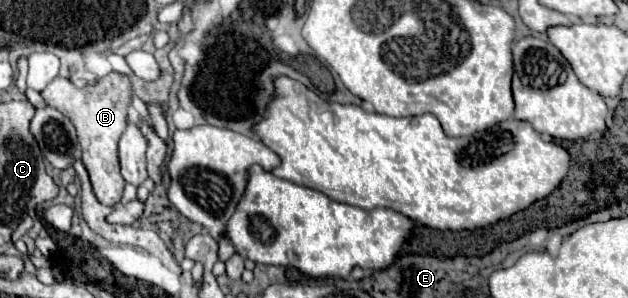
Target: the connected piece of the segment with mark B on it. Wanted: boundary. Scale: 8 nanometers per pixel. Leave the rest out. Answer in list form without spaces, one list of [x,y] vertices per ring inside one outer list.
[[[111,72],[105,78],[101,78],[95,86],[87,88],[75,88],[67,78],[55,78],[41,96],[51,108],[57,108],[61,114],[65,114],[73,126],[77,128],[77,138],[83,150],[83,164],[89,170],[93,192],[97,200],[105,206],[115,206],[125,188],[125,180],[119,172],[119,156],[117,156],[117,144],[121,134],[127,128],[127,108],[133,98],[131,80],[123,74]]]

